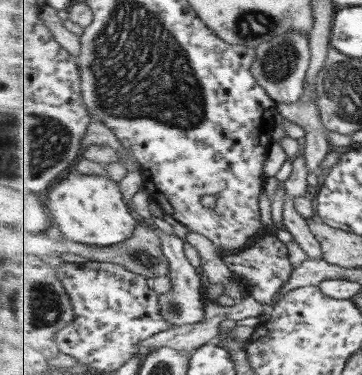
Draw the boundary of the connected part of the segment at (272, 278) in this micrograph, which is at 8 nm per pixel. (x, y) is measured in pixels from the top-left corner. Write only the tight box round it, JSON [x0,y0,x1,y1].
[223,229,295,306]

